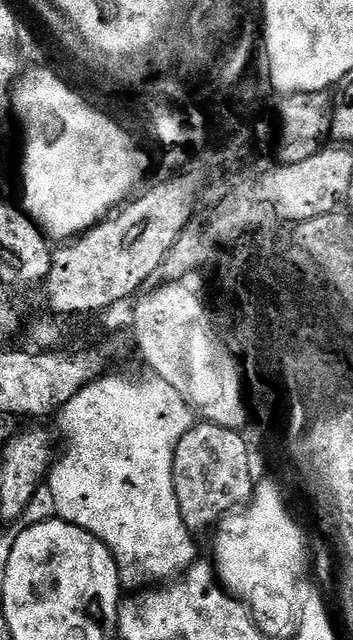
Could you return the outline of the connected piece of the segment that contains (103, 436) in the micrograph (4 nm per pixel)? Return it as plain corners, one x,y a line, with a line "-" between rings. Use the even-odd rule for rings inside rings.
105,374
100,379
88,384
66,406
60,409
58,421
60,420
60,436
64,439
64,453
59,453
58,459
53,463
47,477
46,486
54,494
54,506
56,507
56,516
65,520
68,524
78,526
94,538
98,538
110,550
114,562
120,571
120,582
128,590
144,590
149,586
159,585
161,582
171,581
173,578
181,575
184,569
188,568
198,556
196,553
196,544
193,533
188,531
188,527
182,522
182,514
178,510
178,498
174,490
174,454
182,434
186,434
192,428
194,423
194,413
190,406
182,400
177,390
174,390
169,383
164,382
160,376
147,374
141,380
131,380
128,376
111,376

